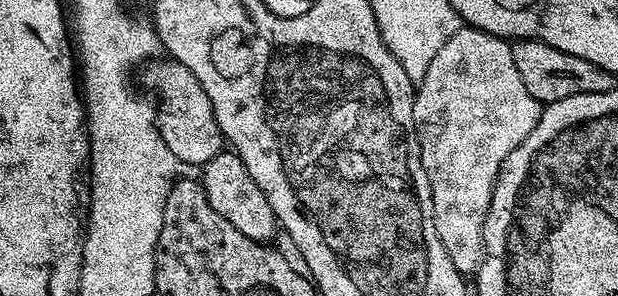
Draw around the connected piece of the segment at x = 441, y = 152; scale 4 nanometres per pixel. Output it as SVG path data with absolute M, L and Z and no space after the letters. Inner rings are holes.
M472 27L458 28L457 32L447 39L447 43L439 47L439 55L431 59L431 67L427 67L427 75L423 75L423 79L416 86L413 98L413 130L417 132L417 145L421 149L421 166L431 187L435 231L439 231L439 243L443 243L443 251L447 251L447 259L451 259L451 263L455 263L455 267L463 275L476 274L481 267L483 260L481 248L485 245L485 216L488 218L491 213L493 186L497 174L501 172L501 165L507 159L509 152L537 126L538 116L539 103L527 91L527 87L523 87L523 79L513 62L512 48L502 38L495 37L492 33L482 33L480 29Z

